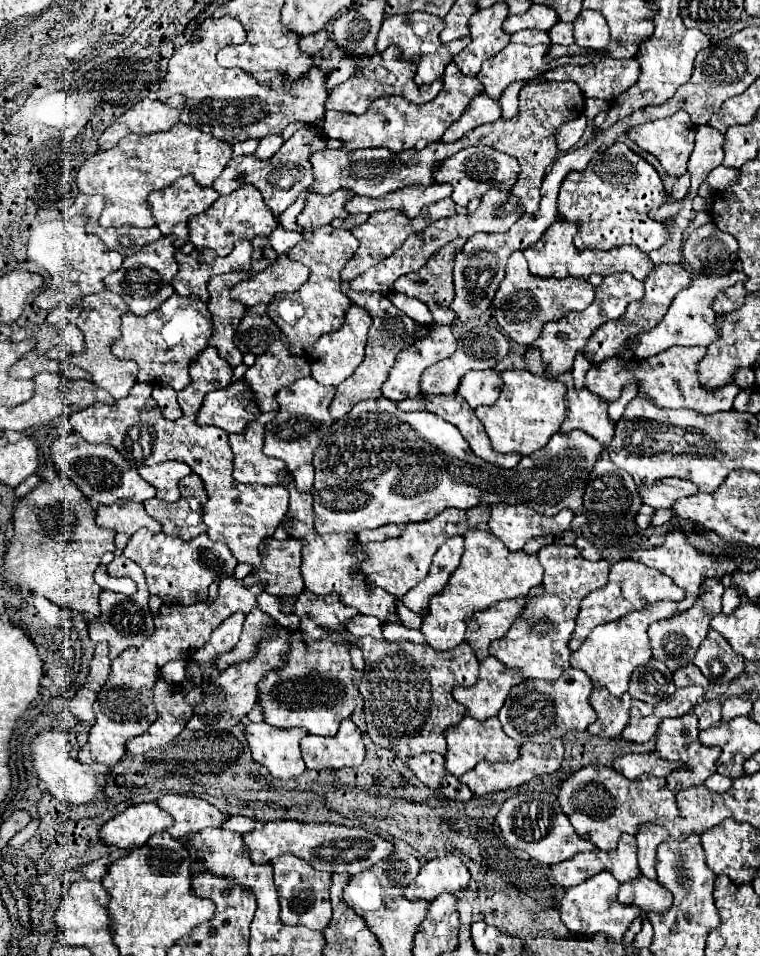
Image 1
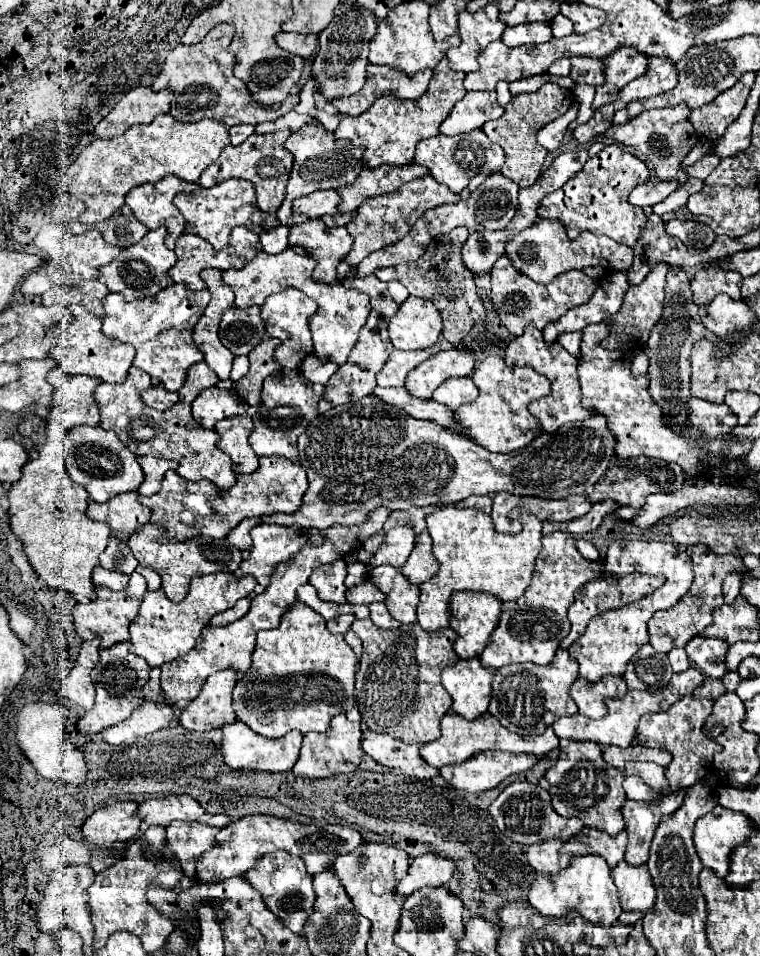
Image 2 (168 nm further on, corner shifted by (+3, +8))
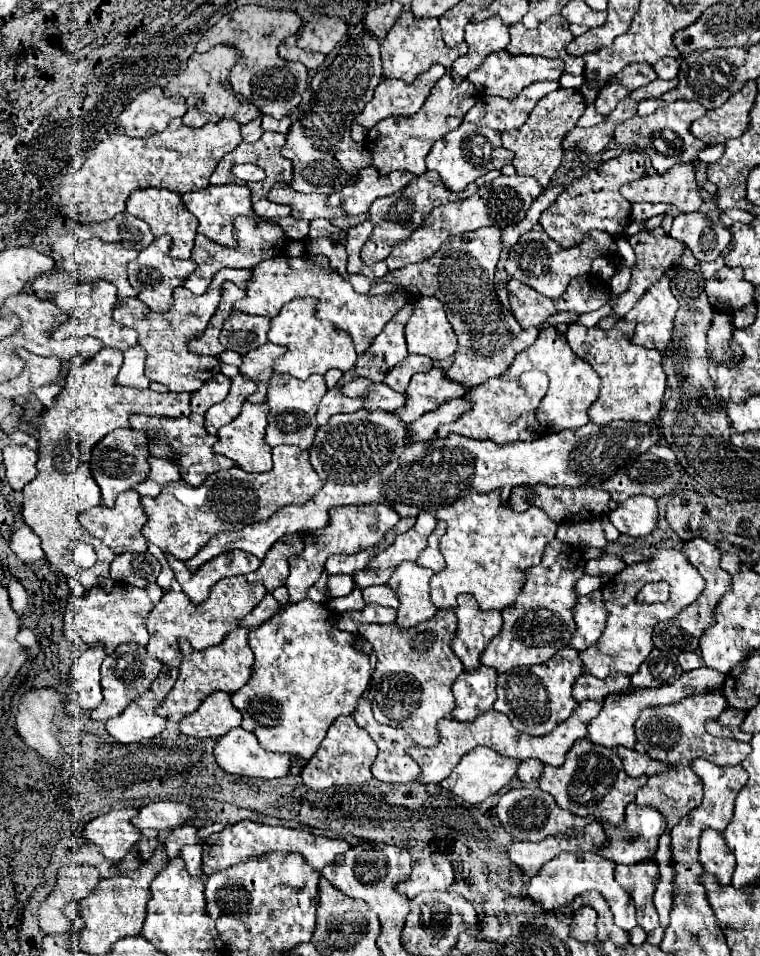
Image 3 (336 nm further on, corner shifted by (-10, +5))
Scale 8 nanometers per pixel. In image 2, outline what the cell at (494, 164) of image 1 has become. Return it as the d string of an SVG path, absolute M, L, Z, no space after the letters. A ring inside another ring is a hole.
M473 130L467 134L457 134L457 136L435 136L427 138L417 144L415 152L415 162L425 166L431 176L449 186L455 194L459 194L463 188L467 188L469 180L481 172L499 172L503 162L505 162L505 152L497 144L493 144L483 130Z

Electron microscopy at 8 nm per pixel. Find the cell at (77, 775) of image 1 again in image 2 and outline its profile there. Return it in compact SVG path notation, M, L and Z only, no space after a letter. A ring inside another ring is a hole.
M27 704L19 716L17 716L17 742L19 748L25 752L25 756L31 760L37 772L41 772L47 780L67 782L73 786L81 786L87 780L87 764L85 756L77 752L73 744L63 740L63 728L65 728L65 708L57 704Z

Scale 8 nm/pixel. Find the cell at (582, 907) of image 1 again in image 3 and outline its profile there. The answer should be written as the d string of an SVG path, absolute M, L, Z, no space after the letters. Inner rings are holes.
M560 853L560 855L556 855L556 859L550 859L548 863L544 863L544 867L530 879L528 895L536 903L540 903L544 907L544 911L554 911L558 907L572 903L572 899L576 895L596 889L610 905L614 923L618 927L622 927L624 931L630 931L632 927L636 927L636 911L634 911L634 903L632 903L628 891L624 891L624 887L620 887L616 883L614 867L616 867L616 863L612 863L610 859L604 859L596 853Z

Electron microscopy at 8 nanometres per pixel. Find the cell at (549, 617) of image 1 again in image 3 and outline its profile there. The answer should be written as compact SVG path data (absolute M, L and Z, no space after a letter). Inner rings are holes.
M552 539L544 549L542 561L526 571L524 587L510 607L502 609L502 631L496 635L480 655L480 663L492 667L496 673L510 671L518 665L536 665L548 661L558 649L570 643L576 623L572 609L576 605L574 583L584 575L584 557L578 547Z

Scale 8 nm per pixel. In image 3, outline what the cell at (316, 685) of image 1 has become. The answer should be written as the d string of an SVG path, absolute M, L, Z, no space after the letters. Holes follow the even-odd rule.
M310 599L282 609L268 623L252 629L248 635L248 645L254 653L254 667L248 683L232 693L232 703L242 713L242 729L252 731L266 751L296 757L290 767L292 775L298 775L302 765L316 753L332 721L338 715L352 715L358 699L370 683L368 655L360 655L352 647L352 639L350 633L336 627L336 617L324 603L314 603Z

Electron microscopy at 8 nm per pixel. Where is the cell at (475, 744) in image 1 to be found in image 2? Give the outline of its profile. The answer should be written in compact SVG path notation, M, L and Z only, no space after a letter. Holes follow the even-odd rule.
M485 712L483 716L479 716L475 720L465 720L459 714L445 714L441 718L441 738L435 742L423 744L421 746L421 758L435 768L443 768L447 764L463 764L463 760L469 760L473 754L483 752L483 750L501 750L501 752L521 750L519 754L545 756L557 746L559 746L559 738L555 736L551 726L541 736L519 736L519 734L507 730L505 726L501 726L495 720L495 716L491 716L489 712Z

